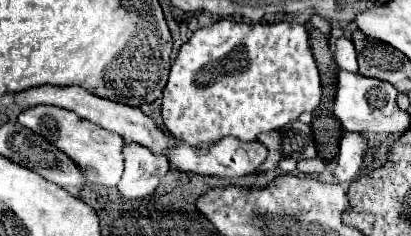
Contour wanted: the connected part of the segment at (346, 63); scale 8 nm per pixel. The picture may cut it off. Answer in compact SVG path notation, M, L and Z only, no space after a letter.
M340 37L340 39L336 39L334 59L336 59L336 63L338 63L340 69L350 71L350 73L358 73L356 51L354 51L354 43L352 43L352 39L348 39L348 37Z

